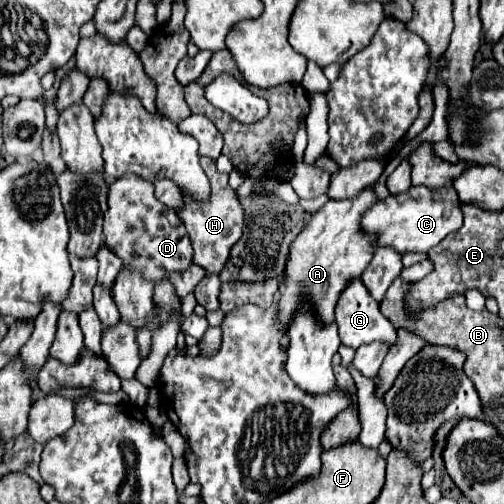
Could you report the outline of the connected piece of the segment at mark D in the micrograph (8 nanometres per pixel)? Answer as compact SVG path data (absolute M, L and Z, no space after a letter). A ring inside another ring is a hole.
M135 174L121 176L109 186L107 206L103 224L105 244L123 260L125 266L131 266L153 282L165 280L169 272L183 272L189 268L193 252L187 230L175 210L155 198L149 180L139 180Z

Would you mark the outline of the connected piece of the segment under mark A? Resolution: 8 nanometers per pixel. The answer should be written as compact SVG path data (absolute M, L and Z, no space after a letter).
M373 186L363 188L355 198L347 200L329 200L323 208L319 208L301 230L301 234L291 242L285 280L281 282L281 300L279 300L279 320L289 326L291 316L299 308L299 302L307 298L317 316L329 324L333 322L333 310L339 300L339 294L347 286L347 282L367 268L373 258L375 244L371 244L371 236L363 236L359 232L359 216L377 202Z

